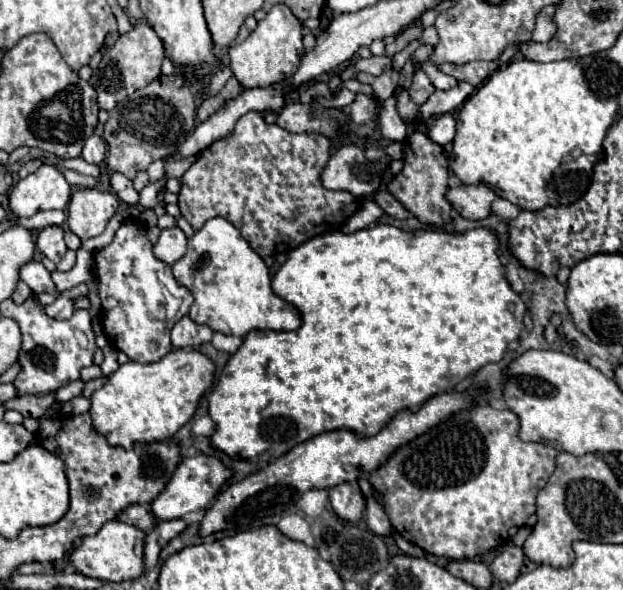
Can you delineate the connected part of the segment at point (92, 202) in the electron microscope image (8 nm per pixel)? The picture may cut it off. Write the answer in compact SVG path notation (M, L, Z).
M78 189L68 203L68 227L82 241L104 231L108 219L118 209L118 197L98 189Z

